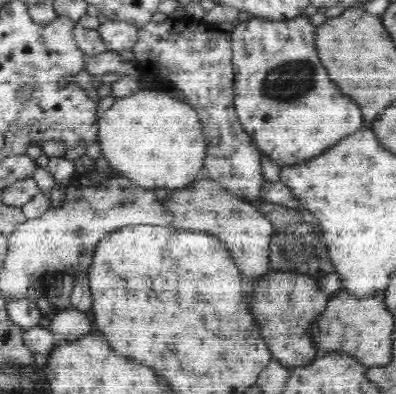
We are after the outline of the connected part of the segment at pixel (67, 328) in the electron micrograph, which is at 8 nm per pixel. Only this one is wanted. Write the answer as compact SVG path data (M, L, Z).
M71 307L61 309L50 318L51 323L48 329L53 332L53 337L59 343L81 339L83 335L91 331L91 321L78 309Z

